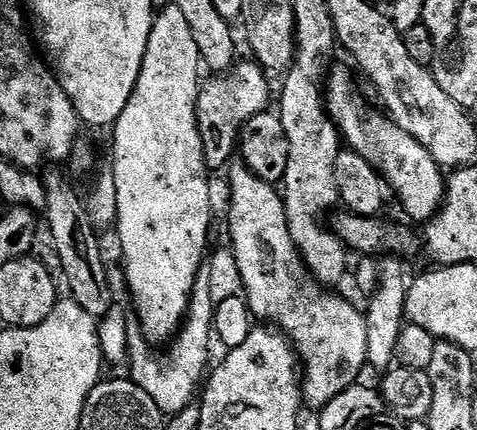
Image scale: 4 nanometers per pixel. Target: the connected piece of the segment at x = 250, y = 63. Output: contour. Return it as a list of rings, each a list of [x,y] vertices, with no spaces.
[[[252,59],[238,60],[228,73],[214,76],[197,90],[197,126],[205,148],[205,164],[210,170],[224,170],[239,147],[241,129],[269,105],[269,81],[266,70]]]

